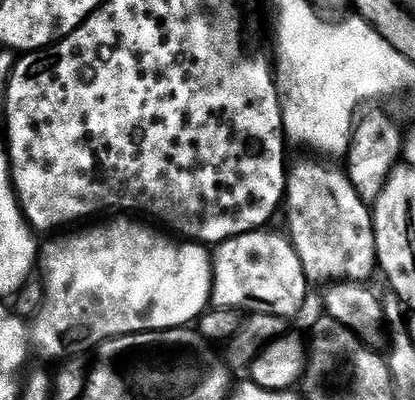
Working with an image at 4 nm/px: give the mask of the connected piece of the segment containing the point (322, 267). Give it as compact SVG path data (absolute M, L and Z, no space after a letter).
M318 163L293 166L288 176L286 211L292 226L290 242L302 261L309 284L336 285L347 281L360 285L377 270L376 234L372 228L369 204L358 197L343 170L331 171Z

